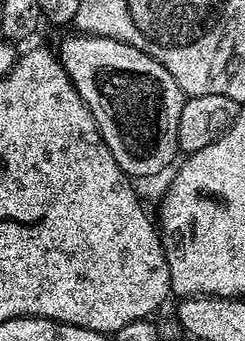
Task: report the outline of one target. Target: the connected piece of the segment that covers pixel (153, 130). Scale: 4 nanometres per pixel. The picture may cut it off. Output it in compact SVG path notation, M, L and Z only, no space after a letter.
M72 32L61 44L58 57L78 96L90 108L106 148L110 148L114 160L129 178L152 178L155 174L162 173L172 161L177 161L176 154L180 150L178 116L182 116L186 95L178 88L174 76L170 76L170 72L166 72L166 68L158 64L158 60L125 42L79 32Z

